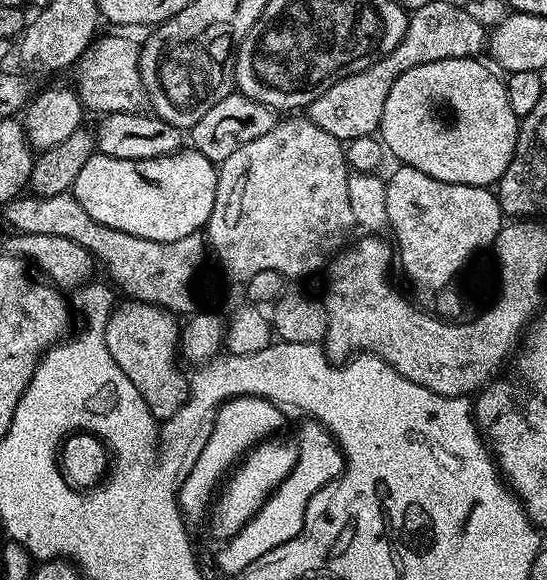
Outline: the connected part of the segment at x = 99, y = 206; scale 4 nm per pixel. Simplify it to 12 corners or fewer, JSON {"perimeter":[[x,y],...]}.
{"perimeter":[[193,149],[96,153],[72,194],[148,241],[205,228],[218,167]]}

